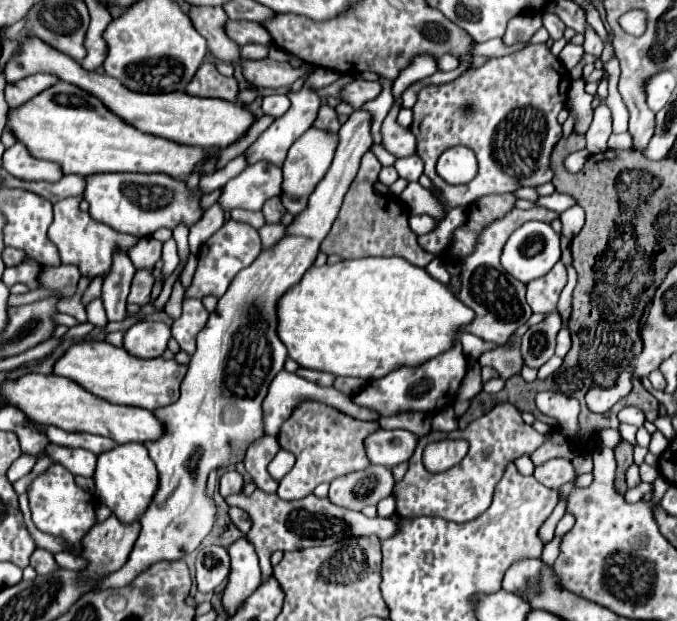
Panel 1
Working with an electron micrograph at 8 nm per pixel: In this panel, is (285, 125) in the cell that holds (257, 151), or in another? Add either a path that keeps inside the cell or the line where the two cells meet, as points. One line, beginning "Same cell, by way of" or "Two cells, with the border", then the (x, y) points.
Same cell, by way of (269, 144)

